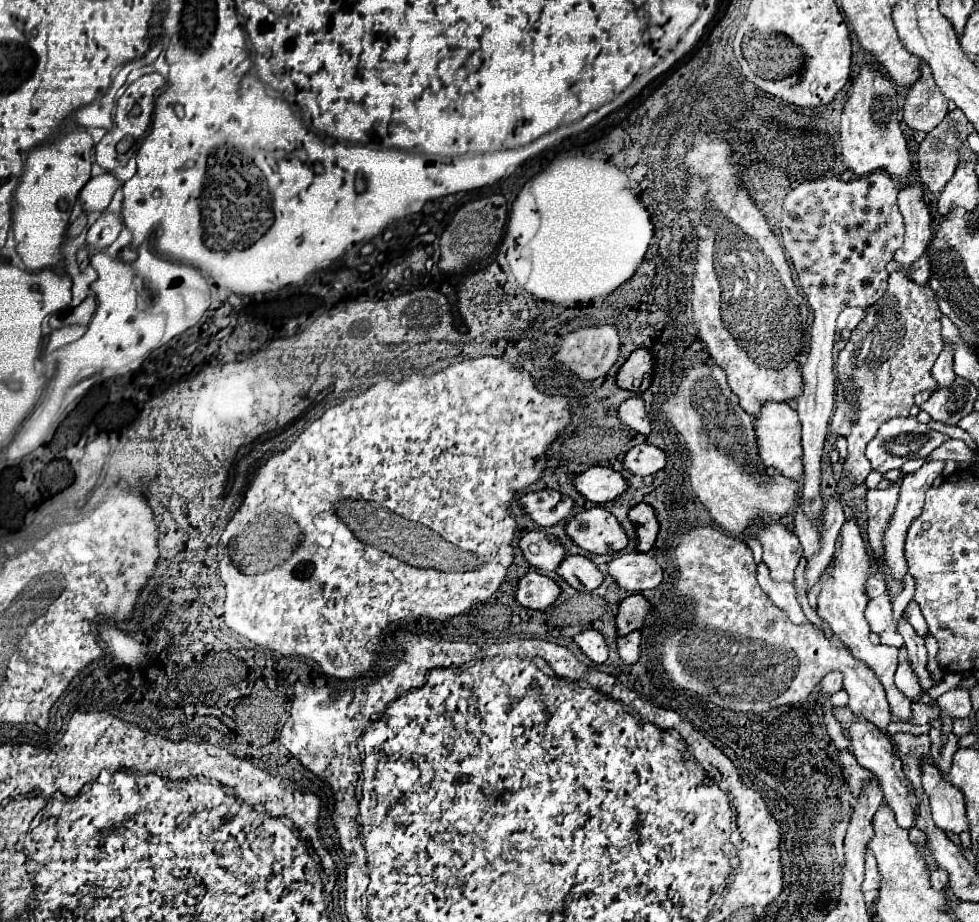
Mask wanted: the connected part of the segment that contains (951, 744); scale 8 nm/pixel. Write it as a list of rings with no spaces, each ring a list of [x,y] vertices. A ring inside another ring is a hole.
[[[934,719],[930,725],[932,725],[932,731],[930,731],[930,737],[932,737],[932,759],[938,765],[938,769],[942,771],[942,775],[946,775],[948,769],[950,769],[950,763],[952,763],[952,755],[958,749],[958,739],[956,737],[948,737],[948,741],[944,743],[940,739],[940,721]]]

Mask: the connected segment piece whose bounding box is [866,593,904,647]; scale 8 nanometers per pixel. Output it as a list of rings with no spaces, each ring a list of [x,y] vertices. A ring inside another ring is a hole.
[[[886,593],[876,599],[870,599],[870,603],[866,607],[866,617],[868,617],[870,629],[874,633],[880,633],[880,643],[896,645],[896,647],[904,645],[902,635],[896,633],[896,625],[890,623],[892,621],[892,603]]]

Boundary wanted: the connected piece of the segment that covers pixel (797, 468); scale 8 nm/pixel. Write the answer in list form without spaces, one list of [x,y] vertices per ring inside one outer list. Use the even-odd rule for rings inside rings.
[[[766,403],[760,417],[754,421],[756,437],[760,445],[760,459],[768,467],[776,467],[782,475],[800,481],[804,477],[802,445],[800,445],[800,421],[798,413],[788,403]]]

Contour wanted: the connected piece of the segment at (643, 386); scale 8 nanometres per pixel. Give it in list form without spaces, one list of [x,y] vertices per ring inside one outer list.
[[[646,347],[636,349],[626,359],[626,363],[620,367],[616,381],[620,387],[624,387],[628,391],[644,393],[654,381],[654,365],[656,365],[654,351],[650,351]]]

